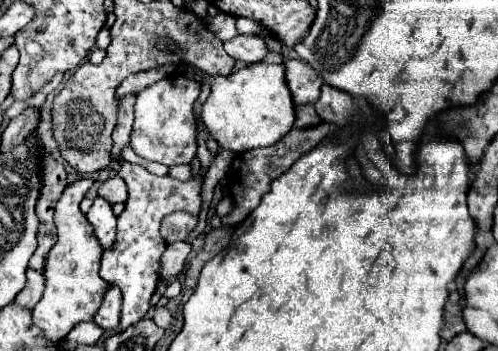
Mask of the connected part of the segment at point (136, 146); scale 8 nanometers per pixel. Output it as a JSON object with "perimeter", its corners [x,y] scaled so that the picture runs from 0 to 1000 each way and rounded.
{"perimeter":[[[367,214],[331,219],[275,271],[271,293],[271,350],[263,368],[263,425],[295,453],[315,459],[335,476],[376,470],[396,436],[396,362],[388,333],[388,293],[404,265],[404,236],[376,225]]]}

